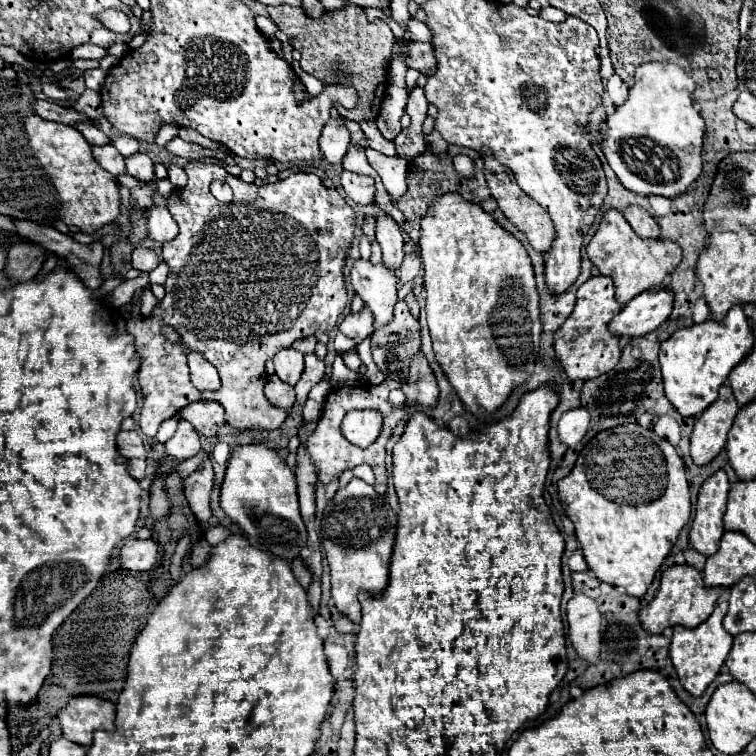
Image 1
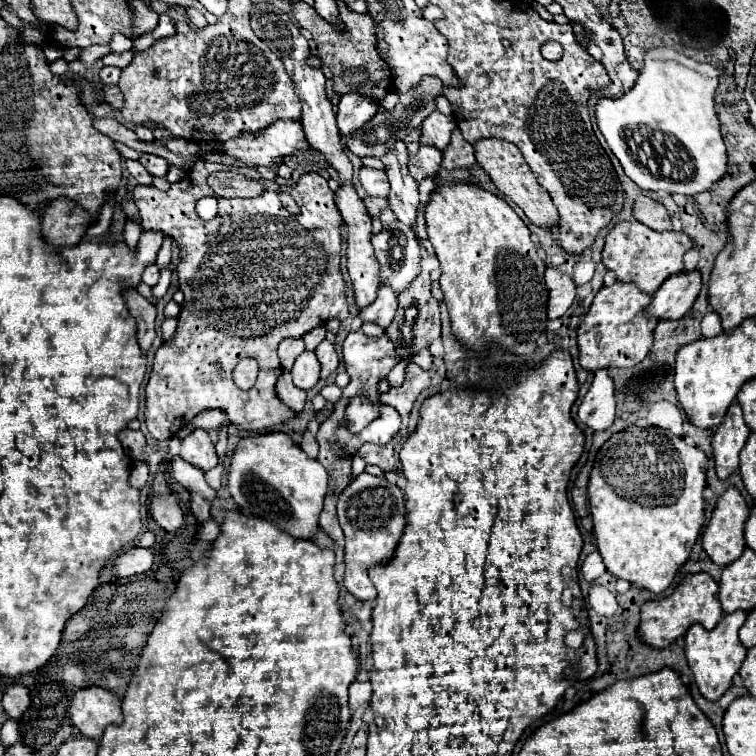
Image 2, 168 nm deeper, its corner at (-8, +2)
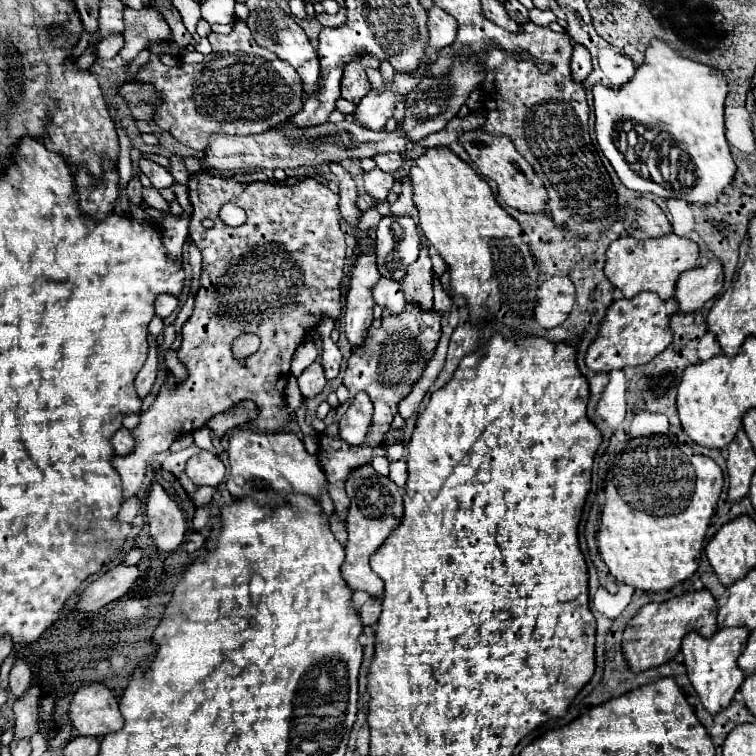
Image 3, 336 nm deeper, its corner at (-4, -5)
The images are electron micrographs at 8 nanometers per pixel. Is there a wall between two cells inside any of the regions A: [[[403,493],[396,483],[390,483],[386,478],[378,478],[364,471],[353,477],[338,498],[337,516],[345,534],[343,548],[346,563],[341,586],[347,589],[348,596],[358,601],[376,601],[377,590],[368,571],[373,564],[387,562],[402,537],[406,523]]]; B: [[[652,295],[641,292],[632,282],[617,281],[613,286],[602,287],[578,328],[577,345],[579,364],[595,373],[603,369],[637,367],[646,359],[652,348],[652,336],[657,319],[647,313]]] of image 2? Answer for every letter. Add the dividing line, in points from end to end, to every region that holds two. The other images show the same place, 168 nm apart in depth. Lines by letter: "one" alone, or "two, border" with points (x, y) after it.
A: one
B: one

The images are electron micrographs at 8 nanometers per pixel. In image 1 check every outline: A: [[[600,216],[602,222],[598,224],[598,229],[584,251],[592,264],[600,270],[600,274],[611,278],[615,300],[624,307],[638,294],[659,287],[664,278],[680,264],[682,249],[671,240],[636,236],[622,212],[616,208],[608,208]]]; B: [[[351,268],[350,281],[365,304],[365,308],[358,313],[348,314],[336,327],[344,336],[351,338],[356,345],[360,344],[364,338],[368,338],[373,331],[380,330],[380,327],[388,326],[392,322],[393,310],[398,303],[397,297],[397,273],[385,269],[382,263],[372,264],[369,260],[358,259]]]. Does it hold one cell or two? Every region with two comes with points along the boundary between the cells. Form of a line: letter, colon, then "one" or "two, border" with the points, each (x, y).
A: one
B: two, border (365, 307), (371, 311), (373, 330)

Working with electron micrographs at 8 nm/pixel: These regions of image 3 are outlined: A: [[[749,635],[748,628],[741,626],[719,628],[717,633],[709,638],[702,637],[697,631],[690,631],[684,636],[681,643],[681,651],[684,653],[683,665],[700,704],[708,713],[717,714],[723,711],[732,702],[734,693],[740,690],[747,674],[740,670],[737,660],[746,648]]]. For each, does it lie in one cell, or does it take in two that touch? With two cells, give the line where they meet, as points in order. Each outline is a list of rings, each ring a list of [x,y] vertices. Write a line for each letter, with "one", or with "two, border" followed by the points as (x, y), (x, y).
A: one

